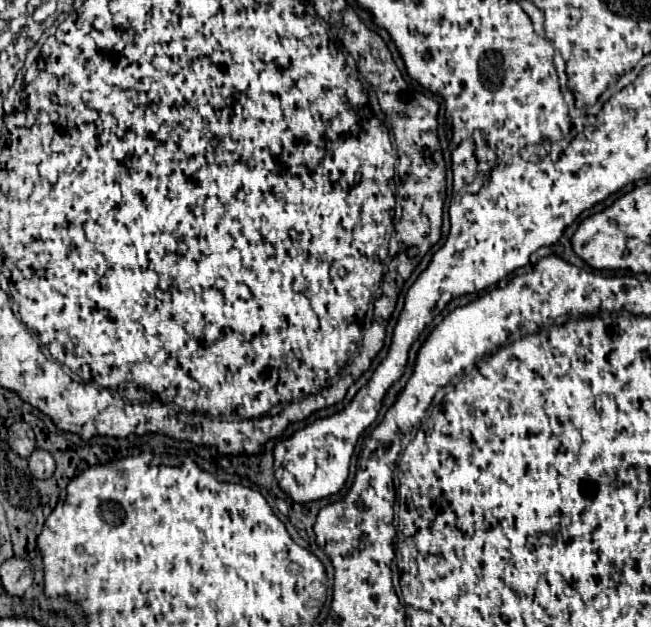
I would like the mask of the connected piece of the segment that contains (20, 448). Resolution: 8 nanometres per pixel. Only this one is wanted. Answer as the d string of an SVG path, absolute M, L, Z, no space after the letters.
M14 422L8 430L8 444L10 448L20 454L22 458L28 458L32 454L32 450L36 450L36 440L34 440L34 432L26 422Z

